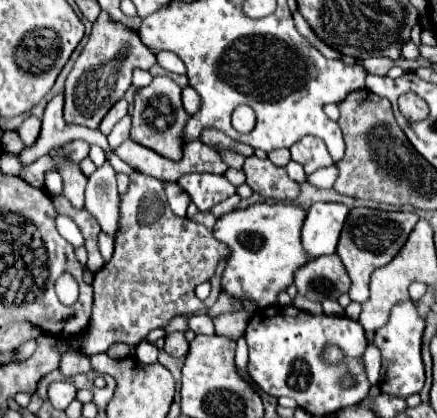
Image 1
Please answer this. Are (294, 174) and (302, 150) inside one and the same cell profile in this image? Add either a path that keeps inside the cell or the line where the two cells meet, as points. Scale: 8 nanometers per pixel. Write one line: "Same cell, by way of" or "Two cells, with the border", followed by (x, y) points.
Two cells, with the border (292, 160), (302, 164), (304, 166), (306, 174), (308, 175)

